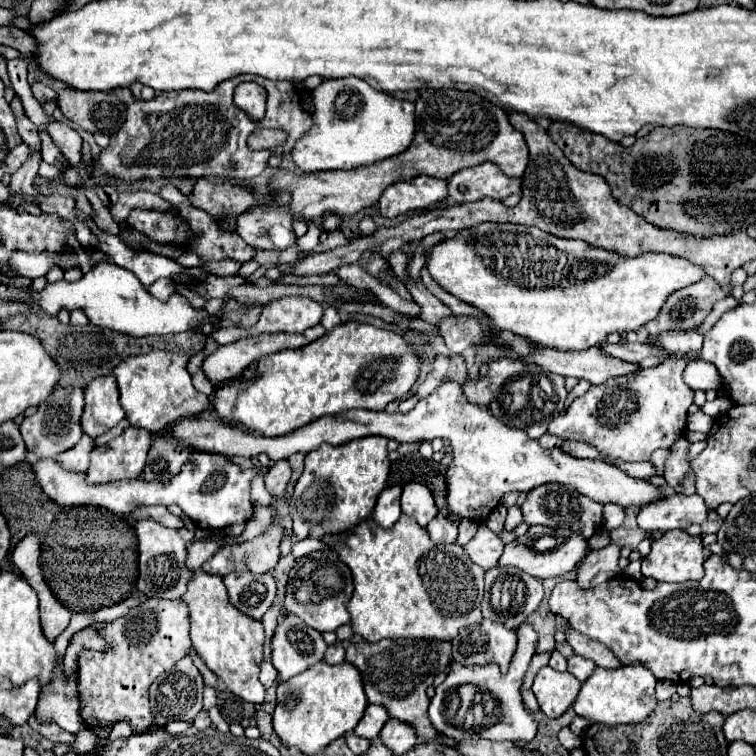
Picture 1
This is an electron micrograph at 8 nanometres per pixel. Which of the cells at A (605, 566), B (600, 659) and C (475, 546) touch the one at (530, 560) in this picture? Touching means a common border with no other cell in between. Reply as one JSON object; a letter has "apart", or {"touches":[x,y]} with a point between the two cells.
{"A":{"touches":[582,558]},"B":"apart","C":{"touches":[499,556]}}

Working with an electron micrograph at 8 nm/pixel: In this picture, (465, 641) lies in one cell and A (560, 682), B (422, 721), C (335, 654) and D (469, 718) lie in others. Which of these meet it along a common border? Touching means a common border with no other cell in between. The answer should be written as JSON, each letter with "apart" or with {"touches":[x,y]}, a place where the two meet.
{"A":"apart","B":{"touches":[451,652]},"C":"apart","D":{"touches":[493,663]}}

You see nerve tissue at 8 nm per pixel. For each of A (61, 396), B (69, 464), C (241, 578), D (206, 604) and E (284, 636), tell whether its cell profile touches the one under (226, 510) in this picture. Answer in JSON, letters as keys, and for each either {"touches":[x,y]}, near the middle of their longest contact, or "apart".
{"A":{"touches":[49,458]},"B":{"touches":[68,470]},"C":"apart","D":"apart","E":"apart"}

